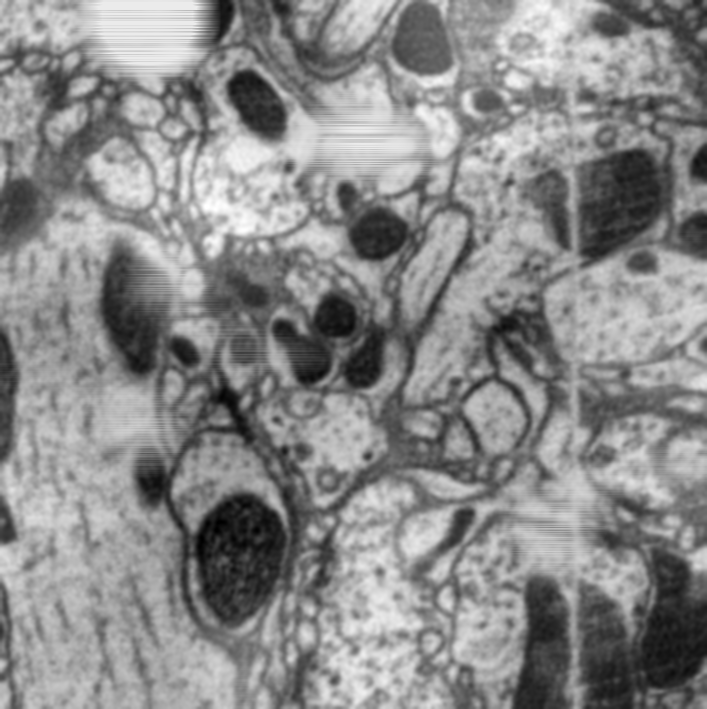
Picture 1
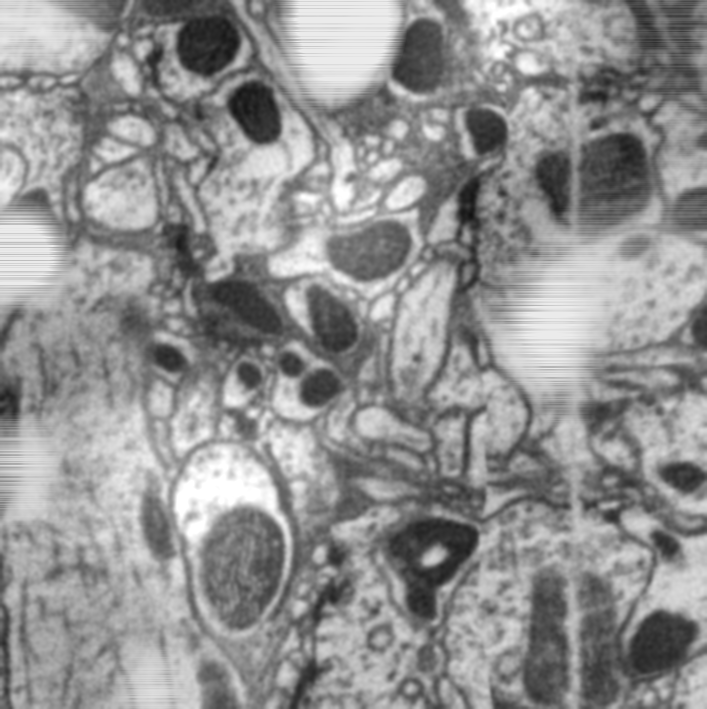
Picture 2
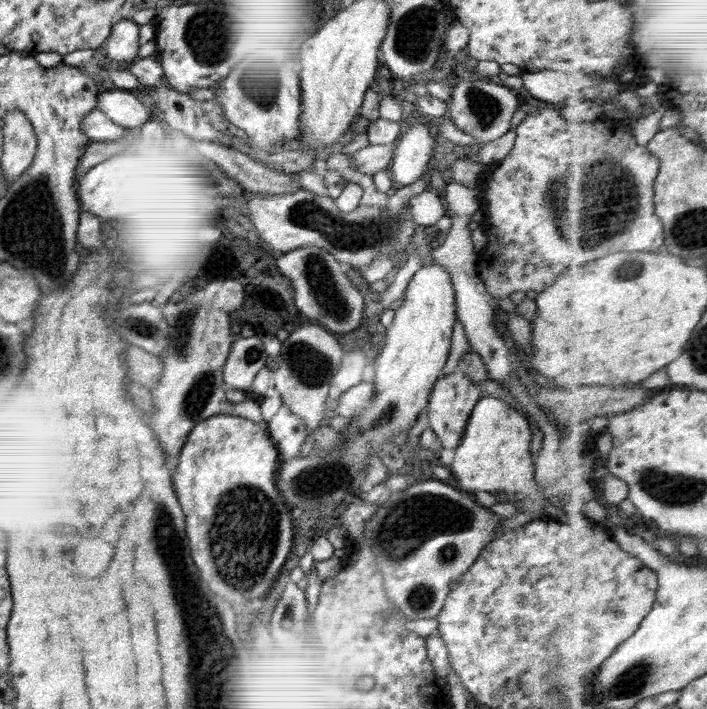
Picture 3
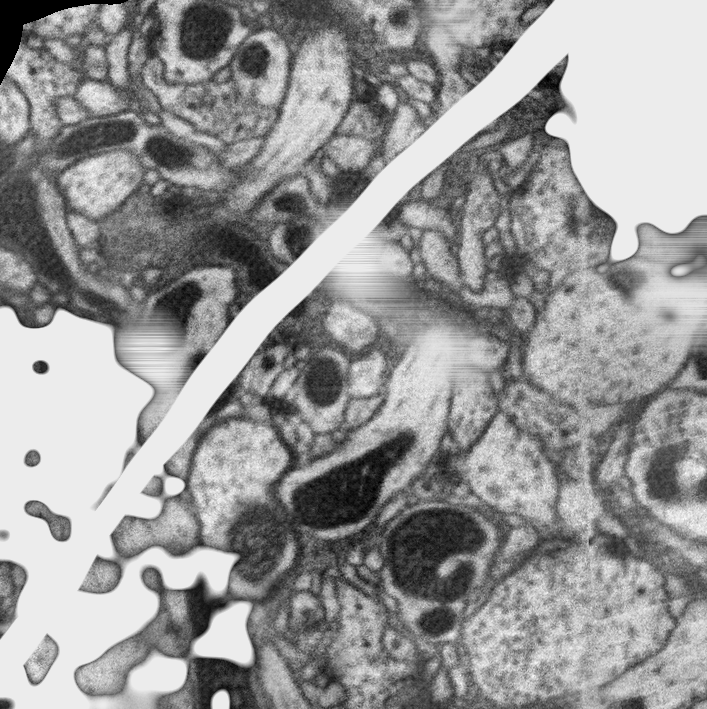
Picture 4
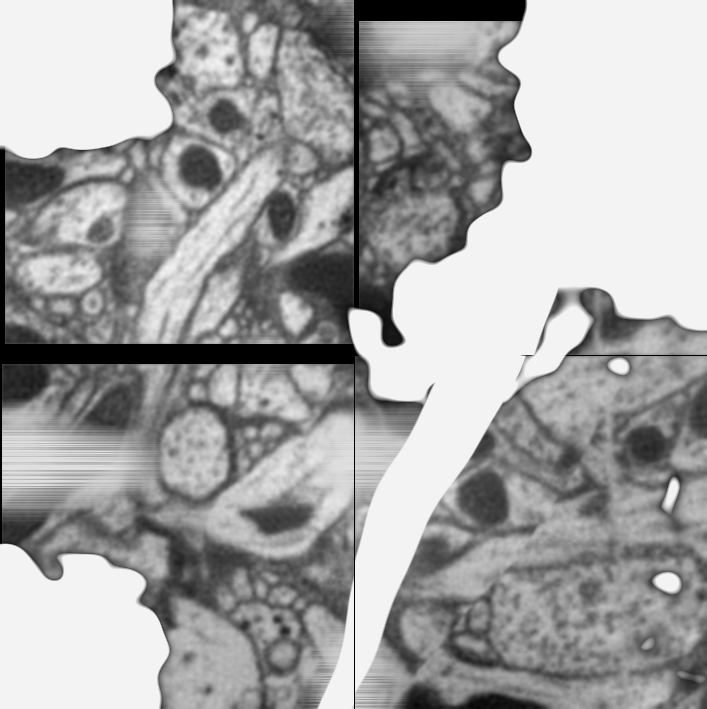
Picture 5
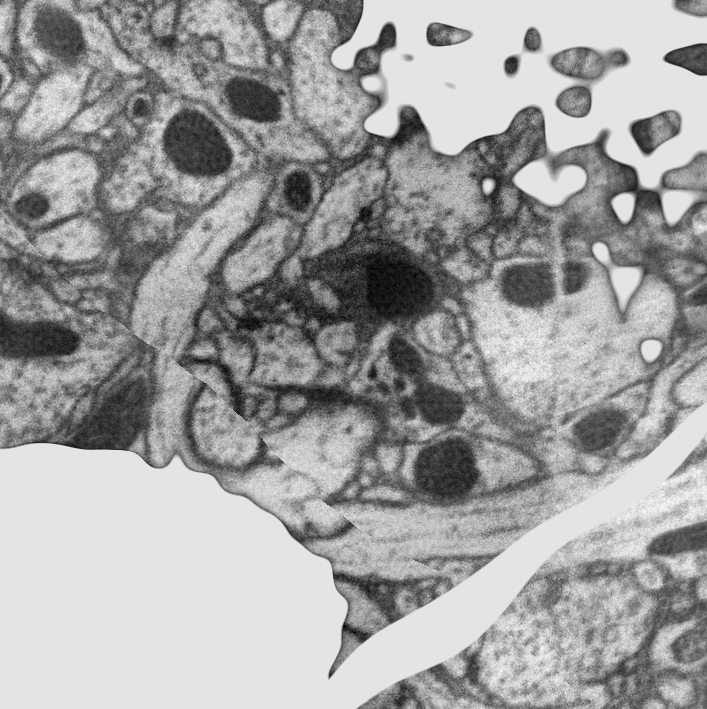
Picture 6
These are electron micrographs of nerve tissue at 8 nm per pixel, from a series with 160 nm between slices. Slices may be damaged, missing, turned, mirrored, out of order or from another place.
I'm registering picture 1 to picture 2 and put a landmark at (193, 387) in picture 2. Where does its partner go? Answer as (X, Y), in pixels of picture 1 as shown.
(193, 367)

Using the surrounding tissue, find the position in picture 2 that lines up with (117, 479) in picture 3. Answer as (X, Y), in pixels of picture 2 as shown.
(117, 499)

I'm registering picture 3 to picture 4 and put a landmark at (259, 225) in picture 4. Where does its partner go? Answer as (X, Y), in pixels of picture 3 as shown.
(272, 237)

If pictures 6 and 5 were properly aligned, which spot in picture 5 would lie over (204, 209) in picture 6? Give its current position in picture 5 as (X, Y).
(202, 229)

